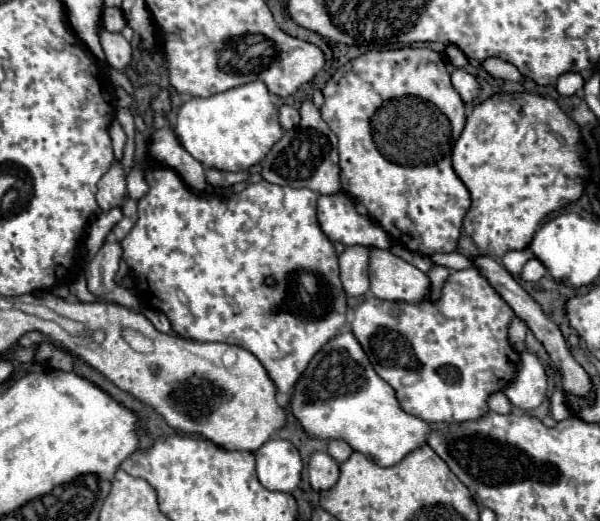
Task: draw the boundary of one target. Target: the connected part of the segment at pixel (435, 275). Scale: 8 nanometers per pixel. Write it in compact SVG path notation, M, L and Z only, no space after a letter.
M433 265L433 269L427 273L429 279L431 279L431 303L437 303L437 301L439 301L443 283L447 281L449 273L451 273L451 271L449 271L447 267L439 267L439 265Z

